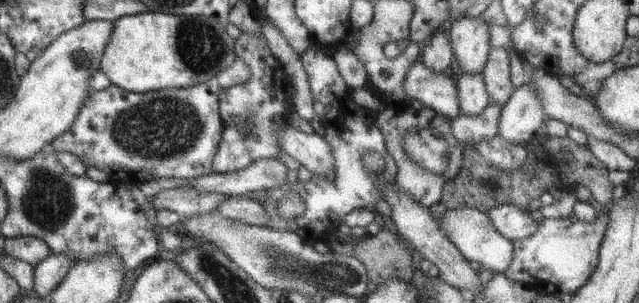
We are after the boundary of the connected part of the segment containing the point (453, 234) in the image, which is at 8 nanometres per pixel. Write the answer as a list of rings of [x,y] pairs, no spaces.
[[[470,207],[448,209],[440,224],[446,230],[447,237],[456,245],[456,248],[471,262],[479,262],[482,266],[502,273],[512,262],[514,247],[512,241],[496,230],[490,222],[488,213]]]

